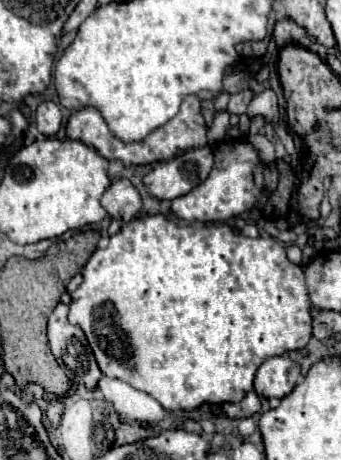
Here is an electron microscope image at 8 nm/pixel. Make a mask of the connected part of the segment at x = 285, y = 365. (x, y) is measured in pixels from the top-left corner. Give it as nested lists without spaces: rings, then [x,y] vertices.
[[[284,356],[268,358],[256,372],[254,378],[254,390],[262,398],[284,398],[292,392],[300,376],[300,366]]]

